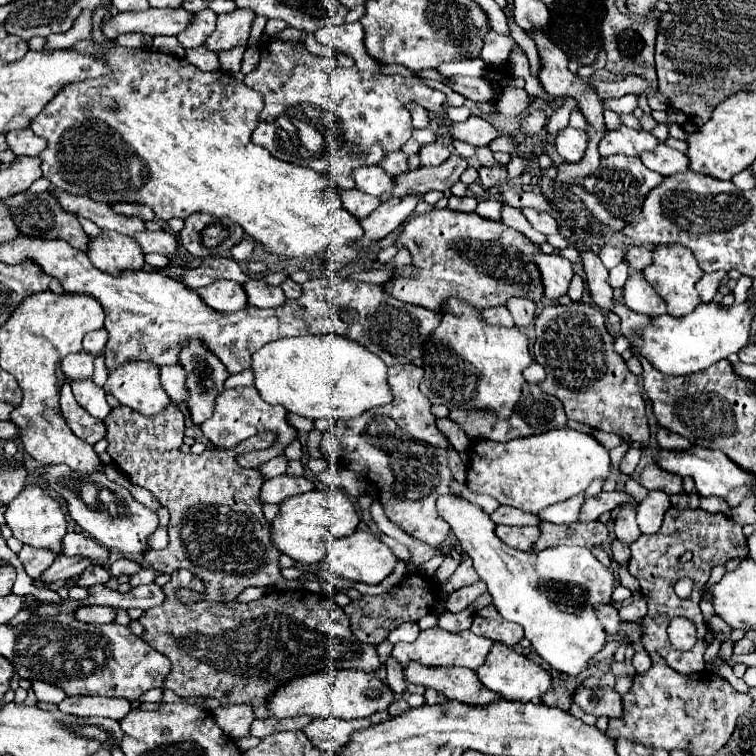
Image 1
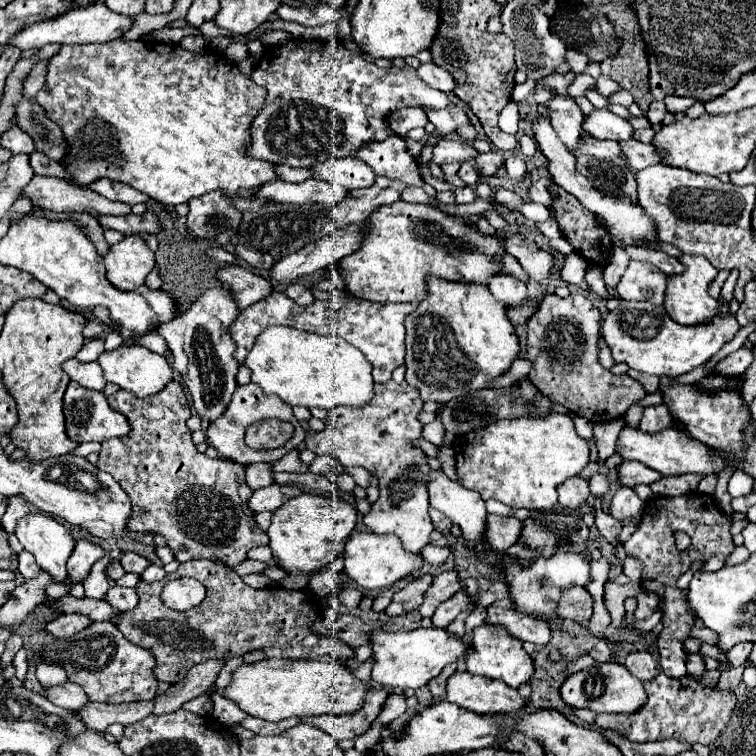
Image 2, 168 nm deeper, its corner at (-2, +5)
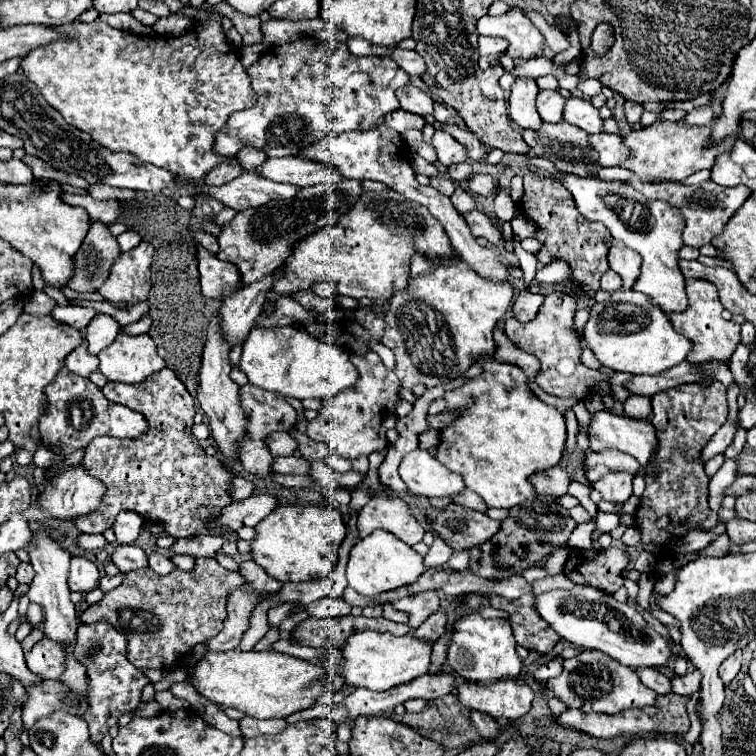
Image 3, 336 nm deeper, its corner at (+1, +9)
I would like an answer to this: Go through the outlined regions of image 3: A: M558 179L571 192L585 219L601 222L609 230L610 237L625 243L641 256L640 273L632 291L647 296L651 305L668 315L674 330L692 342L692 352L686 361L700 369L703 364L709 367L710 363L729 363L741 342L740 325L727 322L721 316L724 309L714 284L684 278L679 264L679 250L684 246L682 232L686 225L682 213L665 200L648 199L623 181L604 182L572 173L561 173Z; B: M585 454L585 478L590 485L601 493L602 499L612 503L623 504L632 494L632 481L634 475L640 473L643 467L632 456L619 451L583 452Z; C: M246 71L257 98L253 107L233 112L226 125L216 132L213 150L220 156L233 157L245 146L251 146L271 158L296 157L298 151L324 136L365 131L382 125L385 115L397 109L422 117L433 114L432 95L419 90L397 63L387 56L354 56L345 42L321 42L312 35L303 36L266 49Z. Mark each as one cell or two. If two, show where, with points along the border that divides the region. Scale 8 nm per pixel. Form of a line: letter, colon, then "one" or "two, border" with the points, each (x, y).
A: two, border (686, 279), (687, 307), (681, 312), (674, 312), (668, 315)
B: two, border (633, 475), (624, 470), (609, 471), (591, 484)
C: two, border (409, 80), (395, 92), (400, 108)

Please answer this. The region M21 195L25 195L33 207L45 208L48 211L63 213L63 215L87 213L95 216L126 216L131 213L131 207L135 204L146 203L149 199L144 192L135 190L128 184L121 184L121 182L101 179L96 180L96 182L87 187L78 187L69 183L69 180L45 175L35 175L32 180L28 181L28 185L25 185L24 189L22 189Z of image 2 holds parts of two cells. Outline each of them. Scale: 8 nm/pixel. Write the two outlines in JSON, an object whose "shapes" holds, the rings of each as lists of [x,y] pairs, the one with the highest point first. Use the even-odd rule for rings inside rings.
{"shapes":[[[[35,175],[32,180],[28,181],[21,191],[21,195],[25,195],[30,200],[33,207],[45,208],[48,211],[63,213],[63,215],[112,215],[126,216],[131,213],[131,206],[124,202],[112,202],[108,198],[104,198],[101,194],[87,187],[78,187],[69,183],[69,180],[53,178],[53,176]]],[[[108,179],[96,180],[96,182],[87,186],[87,188],[98,192],[98,194],[108,198],[108,200],[112,200],[112,202],[124,202],[131,207],[142,202],[146,203],[149,199],[144,192],[135,190],[135,188],[128,186],[128,184],[112,182],[112,180]]]]}

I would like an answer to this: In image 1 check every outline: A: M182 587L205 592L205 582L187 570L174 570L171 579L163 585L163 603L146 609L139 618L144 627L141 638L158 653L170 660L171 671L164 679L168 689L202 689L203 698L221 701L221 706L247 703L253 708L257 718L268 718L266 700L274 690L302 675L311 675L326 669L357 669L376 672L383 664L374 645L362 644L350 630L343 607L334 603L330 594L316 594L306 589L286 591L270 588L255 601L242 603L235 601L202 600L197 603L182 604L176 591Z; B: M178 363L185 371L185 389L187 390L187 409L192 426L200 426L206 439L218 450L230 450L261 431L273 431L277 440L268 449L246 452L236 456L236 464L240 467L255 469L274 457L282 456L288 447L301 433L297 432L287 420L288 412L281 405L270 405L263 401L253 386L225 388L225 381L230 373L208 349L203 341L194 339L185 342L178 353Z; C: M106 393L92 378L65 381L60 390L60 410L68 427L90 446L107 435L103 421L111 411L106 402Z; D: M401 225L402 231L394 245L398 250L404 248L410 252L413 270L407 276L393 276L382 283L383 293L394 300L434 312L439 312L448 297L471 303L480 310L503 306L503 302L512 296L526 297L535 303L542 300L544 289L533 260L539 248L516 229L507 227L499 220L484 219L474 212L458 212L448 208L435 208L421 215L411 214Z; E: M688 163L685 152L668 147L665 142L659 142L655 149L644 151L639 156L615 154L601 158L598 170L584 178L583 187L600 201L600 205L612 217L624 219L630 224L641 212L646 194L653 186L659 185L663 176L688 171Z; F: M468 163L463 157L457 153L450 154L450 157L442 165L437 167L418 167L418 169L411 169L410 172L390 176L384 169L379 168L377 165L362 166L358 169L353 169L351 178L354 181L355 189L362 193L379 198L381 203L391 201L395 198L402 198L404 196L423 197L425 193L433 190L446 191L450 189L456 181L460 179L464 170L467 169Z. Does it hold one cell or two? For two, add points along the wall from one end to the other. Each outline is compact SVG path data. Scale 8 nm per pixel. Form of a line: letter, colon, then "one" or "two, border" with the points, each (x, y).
A: one
B: two, border (225, 388), (216, 398), (212, 415), (199, 425)
C: two, border (69, 382), (73, 397), (94, 416), (103, 419)
D: one
E: two, border (639, 156), (640, 160), (648, 168), (663, 175)
F: two, border (394, 176), (393, 187), (378, 197)

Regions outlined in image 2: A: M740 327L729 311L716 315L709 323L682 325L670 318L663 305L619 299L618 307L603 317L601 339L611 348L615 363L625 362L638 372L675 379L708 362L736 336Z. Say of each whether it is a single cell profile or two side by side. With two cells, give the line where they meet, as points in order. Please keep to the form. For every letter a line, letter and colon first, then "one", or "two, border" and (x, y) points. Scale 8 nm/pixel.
A: one

